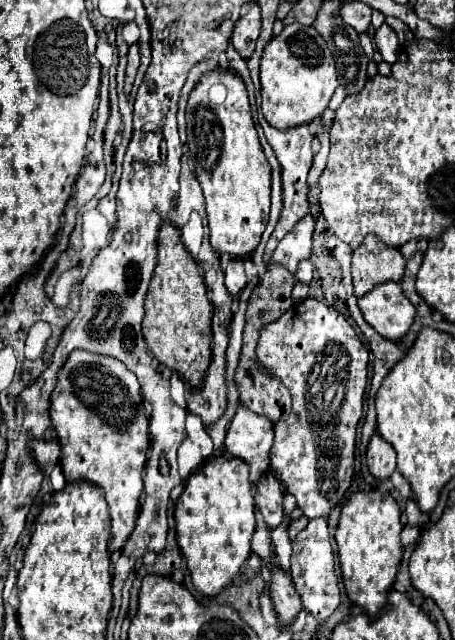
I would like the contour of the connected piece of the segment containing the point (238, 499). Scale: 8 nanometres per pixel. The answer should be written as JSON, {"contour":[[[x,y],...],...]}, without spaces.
{"contour":[[[212,456],[198,472],[186,478],[174,512],[176,538],[200,594],[216,596],[222,588],[230,586],[234,574],[240,572],[244,560],[250,556],[250,540],[256,528],[254,510],[248,464],[236,456]]]}

